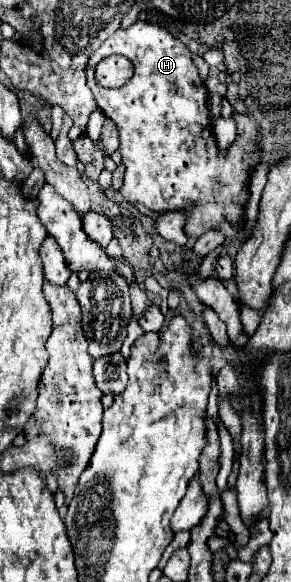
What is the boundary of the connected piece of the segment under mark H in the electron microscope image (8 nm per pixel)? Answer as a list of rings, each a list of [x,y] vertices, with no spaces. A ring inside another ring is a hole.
[[[137,22],[125,30],[119,28],[95,56],[89,58],[87,84],[93,90],[99,108],[119,128],[119,150],[127,168],[121,188],[123,198],[141,202],[151,212],[185,212],[187,236],[199,238],[207,230],[219,230],[227,240],[237,238],[245,226],[249,174],[261,160],[261,132],[255,120],[249,116],[245,120],[243,114],[235,112],[235,144],[229,150],[217,146],[207,112],[207,86],[203,84],[187,46],[153,22]],[[111,54],[127,56],[135,66],[133,78],[115,90],[103,88],[97,80],[91,80],[95,64]]]

